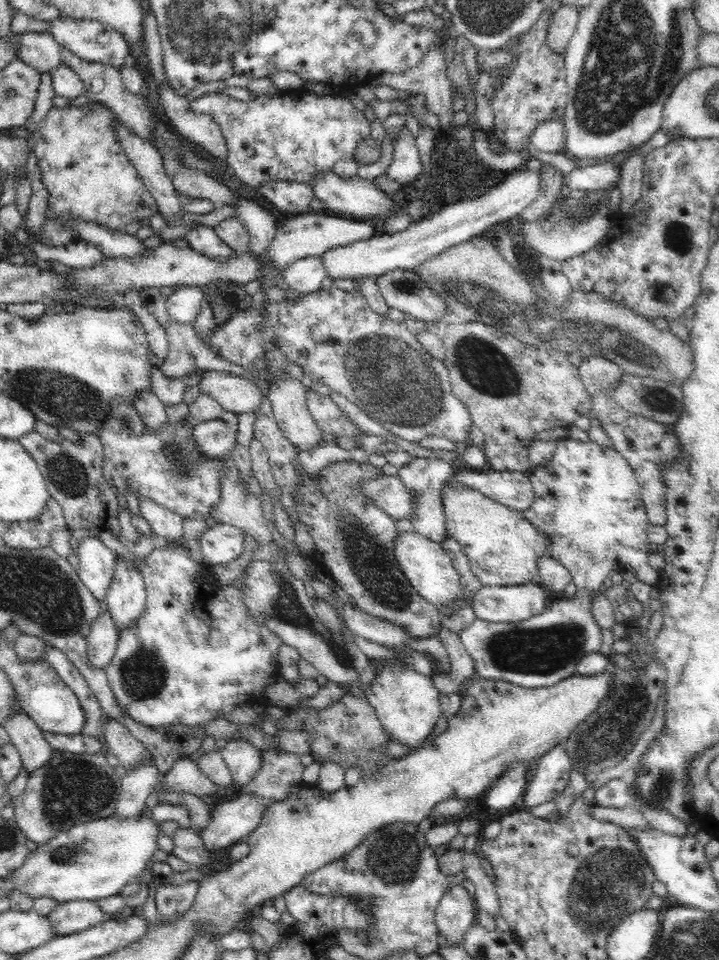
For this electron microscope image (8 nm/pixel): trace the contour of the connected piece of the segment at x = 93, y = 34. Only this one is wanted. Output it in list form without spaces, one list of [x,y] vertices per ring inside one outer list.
[[[62,18],[49,21],[48,33],[56,40],[61,48],[70,50],[81,60],[87,62],[98,62],[107,66],[124,66],[124,60],[129,53],[129,45],[126,38],[110,24],[105,24],[100,20],[63,20]]]

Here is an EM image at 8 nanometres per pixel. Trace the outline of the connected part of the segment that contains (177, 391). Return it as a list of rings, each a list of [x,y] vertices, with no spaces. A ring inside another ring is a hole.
[[[158,365],[150,367],[149,377],[151,390],[164,403],[164,406],[174,406],[180,404],[184,390],[188,386],[194,386],[199,383],[202,371],[192,372],[187,377],[168,377]]]

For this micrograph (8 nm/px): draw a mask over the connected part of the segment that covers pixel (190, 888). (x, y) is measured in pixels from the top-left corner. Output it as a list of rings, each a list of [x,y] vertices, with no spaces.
[[[196,880],[184,884],[160,884],[155,894],[155,906],[162,920],[174,920],[182,916],[194,902],[199,883]]]

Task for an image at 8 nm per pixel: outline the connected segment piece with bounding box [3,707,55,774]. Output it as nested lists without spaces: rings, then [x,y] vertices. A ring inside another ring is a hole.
[[[22,707],[15,708],[3,722],[3,727],[10,736],[10,743],[17,748],[22,765],[28,774],[52,758],[55,750],[44,739],[44,731]]]

